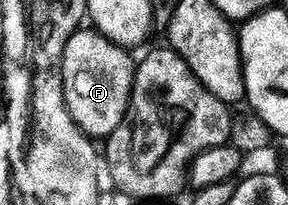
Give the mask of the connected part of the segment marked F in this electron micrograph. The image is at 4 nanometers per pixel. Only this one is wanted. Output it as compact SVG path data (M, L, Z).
M81 27L70 35L60 60L64 102L74 123L93 139L107 138L118 127L132 96L134 57L123 45L116 45L94 27Z

